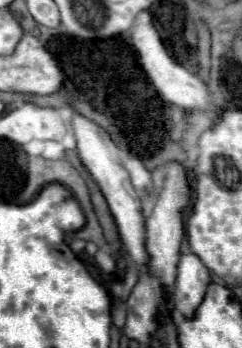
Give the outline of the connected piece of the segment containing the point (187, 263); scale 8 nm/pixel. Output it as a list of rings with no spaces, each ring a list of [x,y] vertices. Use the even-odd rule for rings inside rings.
[[[185,253],[179,259],[177,267],[177,283],[175,283],[175,311],[187,319],[191,319],[207,293],[207,287],[213,283],[207,267],[195,253]]]

